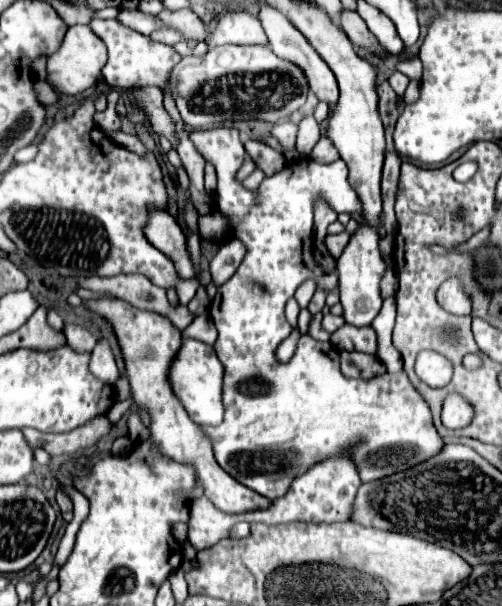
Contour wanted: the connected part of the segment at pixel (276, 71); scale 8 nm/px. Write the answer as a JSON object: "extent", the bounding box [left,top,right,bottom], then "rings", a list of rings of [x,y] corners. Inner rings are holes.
{"extent":[170,44,310,128],"rings":[[[268,44],[250,46],[218,46],[204,56],[186,56],[172,70],[170,92],[176,98],[178,112],[186,126],[216,128],[228,120],[286,120],[292,112],[302,108],[310,88],[296,64],[278,58]]]}

